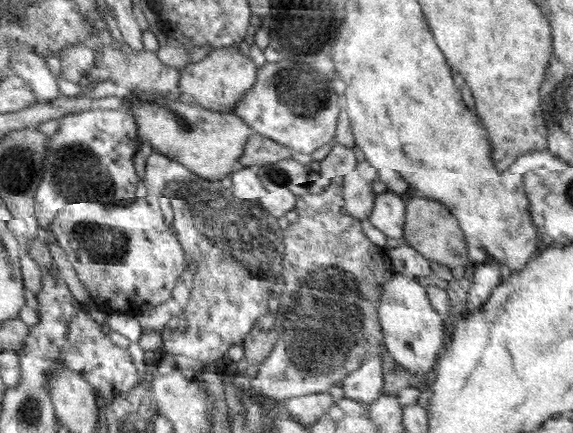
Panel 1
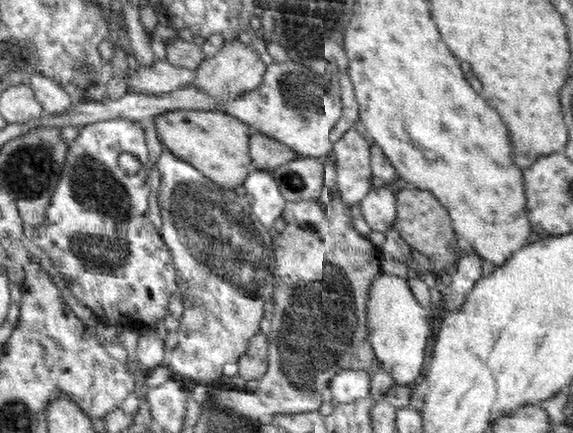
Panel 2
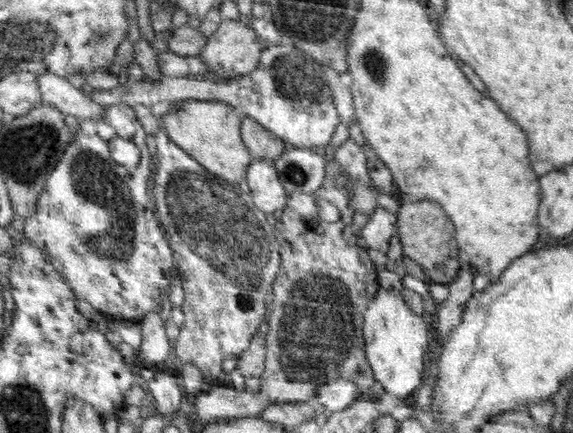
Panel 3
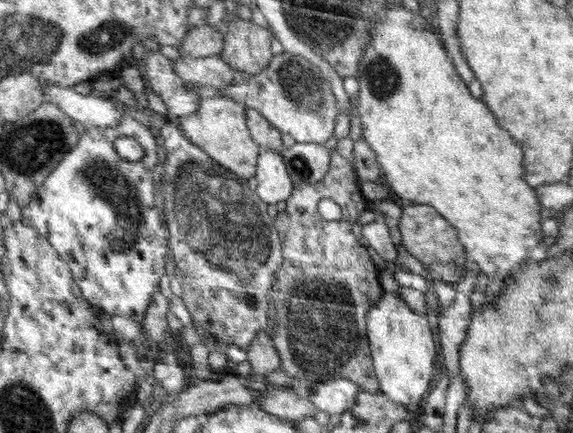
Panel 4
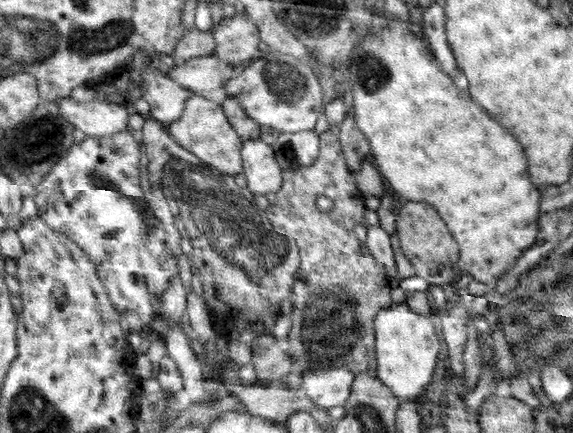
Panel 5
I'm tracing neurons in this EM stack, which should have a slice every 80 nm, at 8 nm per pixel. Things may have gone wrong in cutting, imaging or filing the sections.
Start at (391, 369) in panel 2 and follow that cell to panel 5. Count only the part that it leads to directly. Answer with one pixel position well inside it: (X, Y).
(408, 344)

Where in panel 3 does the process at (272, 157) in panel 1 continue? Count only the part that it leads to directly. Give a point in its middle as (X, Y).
(262, 145)

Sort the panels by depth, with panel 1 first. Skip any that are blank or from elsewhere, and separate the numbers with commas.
1, 2, 3, 4, 5

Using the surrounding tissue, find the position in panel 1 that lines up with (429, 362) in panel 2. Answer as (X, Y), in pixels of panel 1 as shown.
(443, 368)

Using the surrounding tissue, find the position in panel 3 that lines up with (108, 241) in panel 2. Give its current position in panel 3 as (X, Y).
(104, 236)

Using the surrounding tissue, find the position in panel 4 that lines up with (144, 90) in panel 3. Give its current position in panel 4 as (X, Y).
(149, 89)

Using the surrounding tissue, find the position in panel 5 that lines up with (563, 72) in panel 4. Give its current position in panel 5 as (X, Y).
(548, 71)

